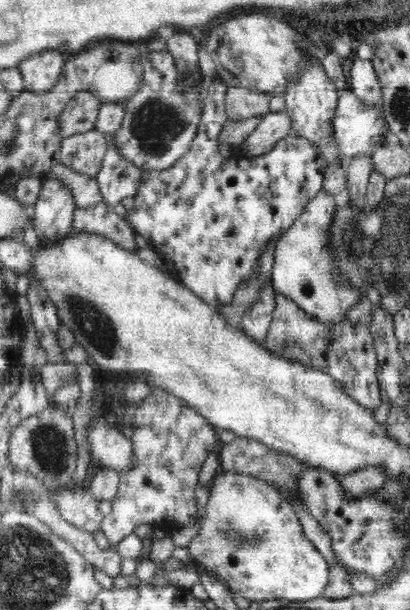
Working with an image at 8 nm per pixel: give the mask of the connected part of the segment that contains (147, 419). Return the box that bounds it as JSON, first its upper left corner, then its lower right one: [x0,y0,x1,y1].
[100,388,220,546]

